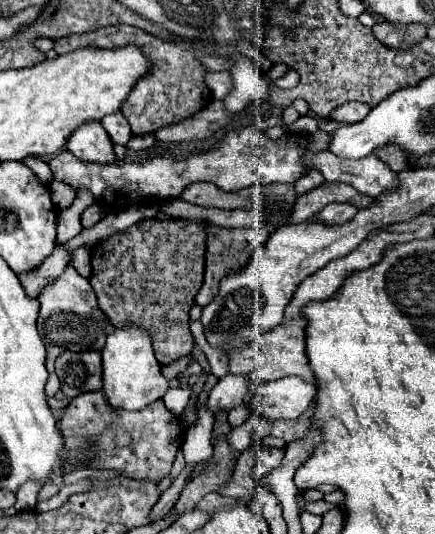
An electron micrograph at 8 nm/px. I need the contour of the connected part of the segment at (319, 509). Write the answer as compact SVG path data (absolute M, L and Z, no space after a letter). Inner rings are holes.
M315 501L315 503L305 503L305 511L313 513L313 515L323 515L327 511L331 511L335 505L327 503L327 501Z

